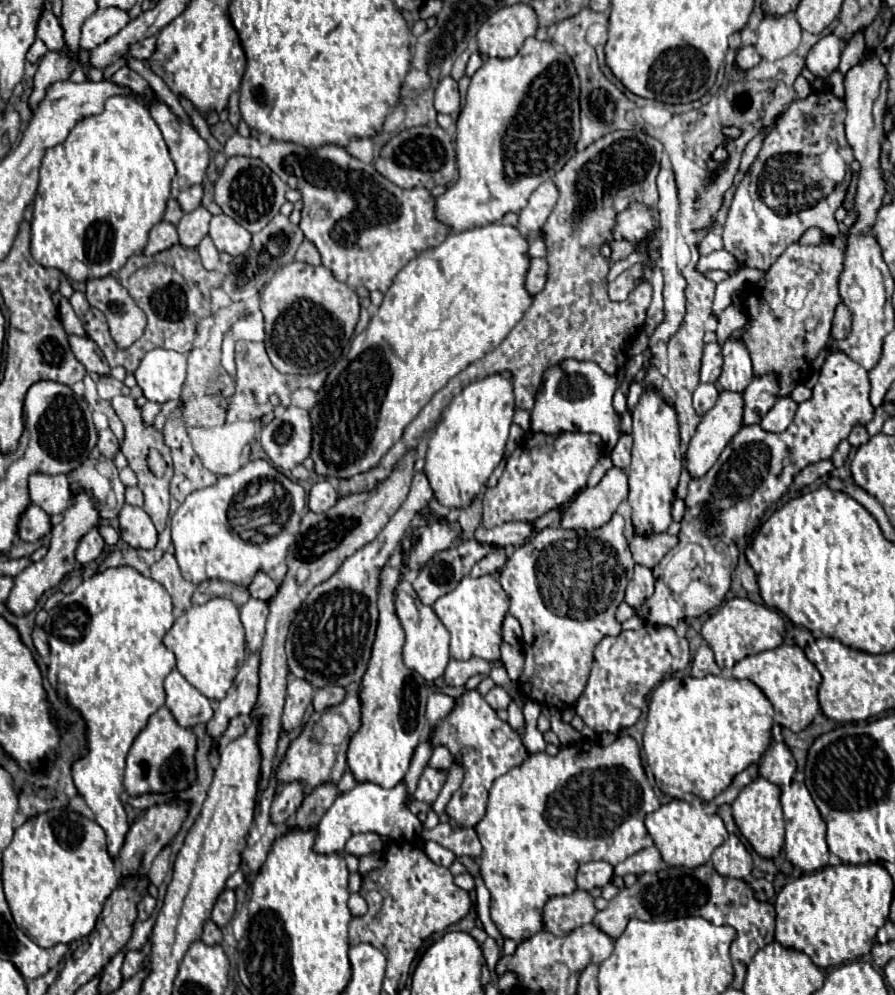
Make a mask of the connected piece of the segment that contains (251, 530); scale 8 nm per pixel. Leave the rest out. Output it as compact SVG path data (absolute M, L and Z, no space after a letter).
M251 460L233 476L221 476L217 484L189 494L171 518L175 558L179 562L183 578L193 584L217 578L239 586L249 586L257 572L267 572L275 582L281 582L287 572L287 548L297 538L305 504L307 494L303 486L283 476L267 460Z

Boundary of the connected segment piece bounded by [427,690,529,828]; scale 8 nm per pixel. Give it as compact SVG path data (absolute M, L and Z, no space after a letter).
M469 690L455 700L455 708L431 730L427 738L433 748L445 746L453 760L465 770L465 780L461 788L451 796L445 812L457 822L461 828L475 828L485 816L489 788L495 778L503 776L515 766L521 766L529 754L523 746L521 734L515 732L507 722L499 720L497 712L485 702L485 698L477 690Z

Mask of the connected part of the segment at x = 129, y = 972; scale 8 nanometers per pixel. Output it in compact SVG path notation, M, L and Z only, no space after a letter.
M129 950L129 952L125 954L125 962L123 962L123 968L121 968L123 978L135 976L135 974L143 968L143 962L145 962L145 954L143 954L143 952L139 952L139 950Z

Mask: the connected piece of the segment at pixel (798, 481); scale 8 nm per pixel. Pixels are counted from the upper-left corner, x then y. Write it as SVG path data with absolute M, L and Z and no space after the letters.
M821 460L821 462L815 462L815 464L809 464L807 468L803 468L797 476L795 476L795 486L801 490L809 484L813 484L819 476L823 474L829 474L833 470L833 462L831 460Z

